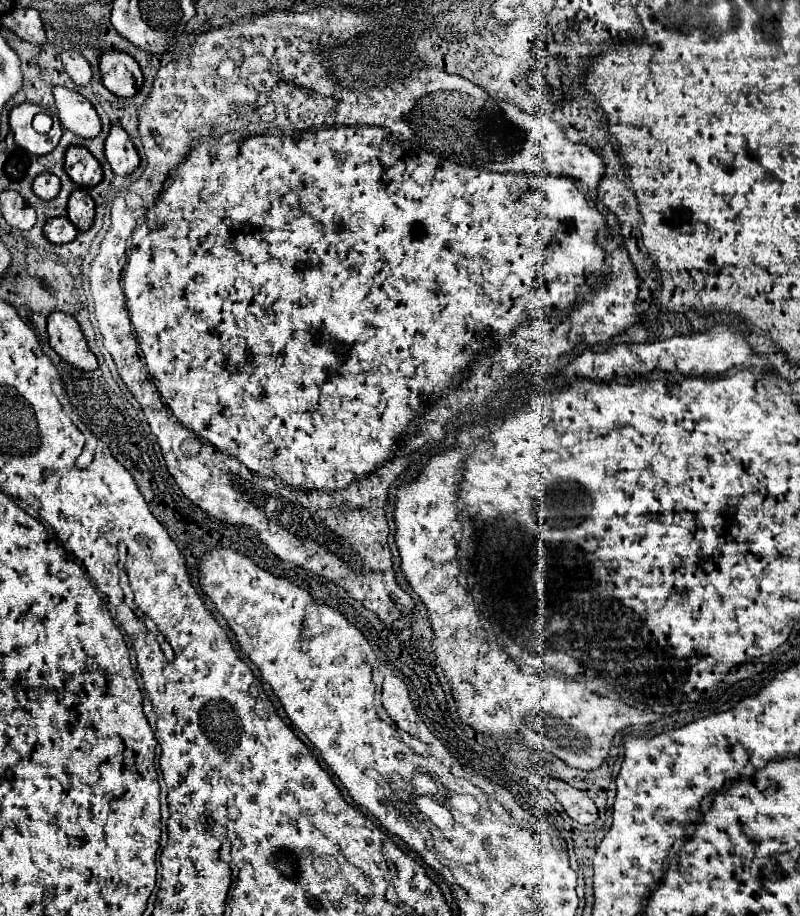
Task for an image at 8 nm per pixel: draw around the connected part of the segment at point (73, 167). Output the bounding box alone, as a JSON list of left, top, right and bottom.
[66,147,102,189]

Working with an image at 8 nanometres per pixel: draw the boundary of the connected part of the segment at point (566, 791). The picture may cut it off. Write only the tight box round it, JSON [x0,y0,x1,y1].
[546,779,598,825]

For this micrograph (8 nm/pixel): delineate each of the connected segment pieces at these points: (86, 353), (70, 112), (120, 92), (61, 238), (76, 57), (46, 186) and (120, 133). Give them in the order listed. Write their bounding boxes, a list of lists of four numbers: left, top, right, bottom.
[[48,311,98,371],[54,87,102,139],[100,51,144,97],[44,217,78,245],[62,51,92,85],[34,173,60,199],[106,125,140,177]]

